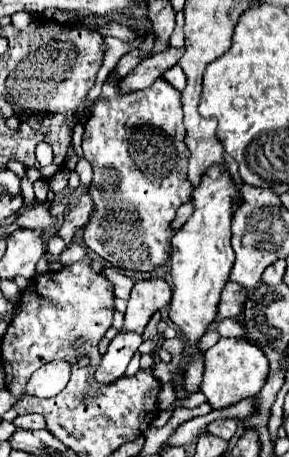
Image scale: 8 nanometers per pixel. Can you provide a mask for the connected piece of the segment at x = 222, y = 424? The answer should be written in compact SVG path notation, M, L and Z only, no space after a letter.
M216 419L216 421L212 421L206 429L208 429L212 435L222 437L222 439L228 441L228 439L236 433L236 429L238 429L238 419Z

